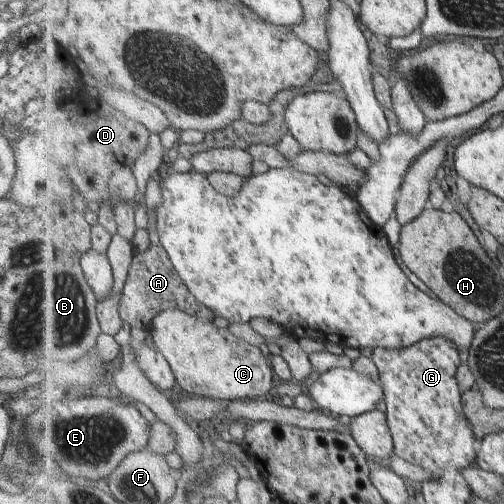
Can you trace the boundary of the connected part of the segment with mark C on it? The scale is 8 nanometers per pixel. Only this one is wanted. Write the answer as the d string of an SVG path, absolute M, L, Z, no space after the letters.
M175 307L154 318L151 333L156 347L170 362L179 386L188 393L235 402L272 396L275 376L270 356L263 354L259 346L231 334L231 330Z

